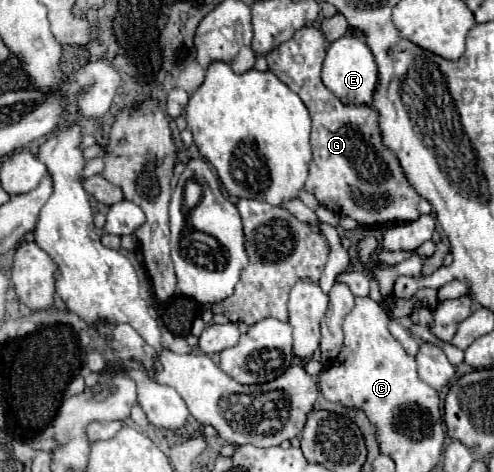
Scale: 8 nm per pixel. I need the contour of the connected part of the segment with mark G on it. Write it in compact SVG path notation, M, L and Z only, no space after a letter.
M302 27L298 29L286 43L276 47L272 53L268 53L268 69L284 83L288 85L298 97L304 101L310 119L312 119L312 153L314 159L310 163L310 175L306 181L306 191L312 193L324 207L332 209L334 213L348 215L356 219L360 225L374 225L374 223L386 223L386 221L414 221L420 217L418 213L418 203L420 195L414 191L414 187L408 183L404 169L386 149L382 143L382 133L378 129L378 111L370 105L344 105L340 99L330 93L322 79L320 79L320 69L322 69L322 59L326 55L326 39L320 29L316 27Z

